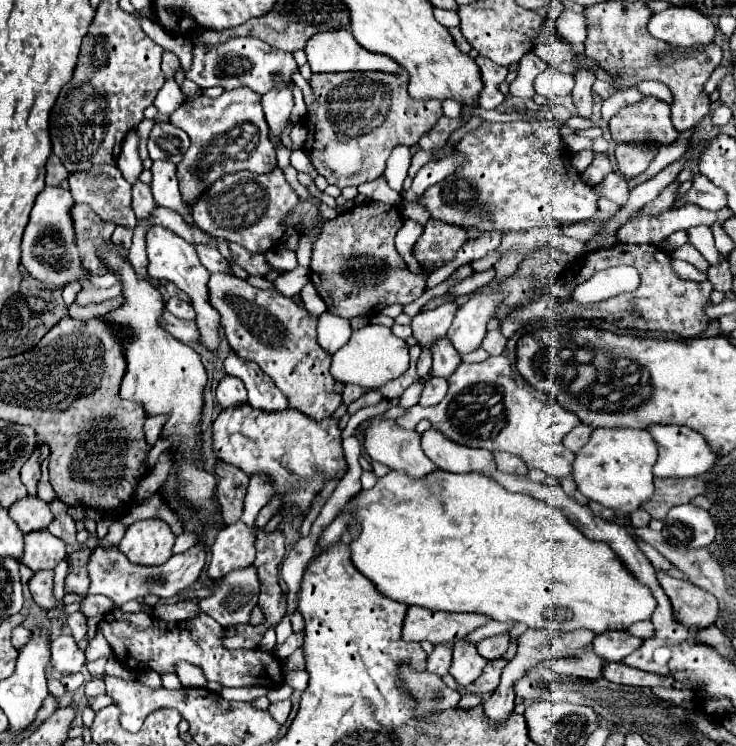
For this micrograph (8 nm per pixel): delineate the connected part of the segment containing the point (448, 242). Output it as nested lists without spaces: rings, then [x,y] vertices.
[[[430,219],[424,225],[424,233],[412,247],[412,255],[428,271],[440,269],[456,257],[456,251],[466,243],[466,233],[460,227]]]

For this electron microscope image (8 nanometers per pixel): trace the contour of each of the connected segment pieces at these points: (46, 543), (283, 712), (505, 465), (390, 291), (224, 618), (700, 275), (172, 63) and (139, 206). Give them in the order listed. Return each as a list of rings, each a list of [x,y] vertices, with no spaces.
[[[48,529],[26,533],[24,543],[24,563],[32,571],[54,569],[66,557],[66,543],[48,533]]]
[[[290,699],[272,703],[272,705],[268,707],[268,711],[270,711],[270,715],[274,717],[274,721],[278,721],[278,723],[282,725],[282,723],[288,719],[288,715],[290,715]]]
[[[494,453],[494,461],[496,461],[496,467],[502,469],[502,471],[522,473],[522,475],[528,473],[528,465],[520,457],[516,457],[512,453]]]
[[[362,203],[334,219],[324,221],[312,243],[310,279],[330,313],[340,317],[374,315],[386,305],[408,305],[426,291],[426,277],[412,275],[394,249],[394,237],[402,227],[400,209],[386,203]]]
[[[254,567],[228,573],[208,599],[196,599],[196,603],[220,625],[240,625],[250,619],[252,607],[258,603],[260,583]]]
[[[674,263],[674,271],[678,273],[678,277],[686,277],[690,281],[706,281],[708,275],[700,269],[696,269],[692,263]]]
[[[164,51],[164,57],[162,57],[162,71],[166,75],[166,79],[174,79],[176,71],[180,69],[180,59],[172,53],[172,51]]]
[[[140,179],[132,185],[132,209],[136,213],[138,219],[146,219],[150,217],[152,209],[156,207],[154,199],[152,199],[152,191],[150,191],[150,185],[142,183]]]

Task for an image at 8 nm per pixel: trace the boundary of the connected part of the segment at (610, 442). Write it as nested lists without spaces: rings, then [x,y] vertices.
[[[594,429],[590,441],[576,453],[572,477],[582,495],[614,509],[616,513],[628,515],[640,509],[640,505],[654,493],[652,465],[656,457],[656,445],[644,429]]]

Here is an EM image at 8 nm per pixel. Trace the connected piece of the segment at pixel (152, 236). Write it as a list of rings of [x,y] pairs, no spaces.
[[[156,225],[156,227],[150,227],[150,231],[146,235],[146,253],[148,253],[148,277],[150,279],[168,279],[190,295],[192,307],[196,311],[196,321],[198,321],[198,327],[202,333],[200,343],[206,345],[208,349],[216,349],[220,321],[216,317],[218,313],[214,313],[214,309],[210,309],[210,303],[206,301],[206,281],[208,281],[210,273],[206,269],[202,269],[202,263],[198,261],[198,255],[194,253],[194,249],[190,249],[190,243],[186,243],[174,231]]]

